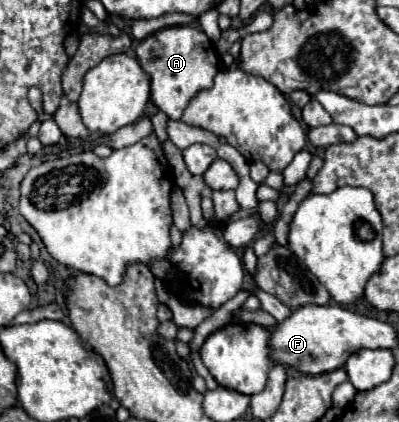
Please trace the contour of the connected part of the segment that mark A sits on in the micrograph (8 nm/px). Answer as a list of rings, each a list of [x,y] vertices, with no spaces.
[[[174,25],[152,33],[138,43],[134,55],[150,79],[152,103],[170,119],[180,119],[190,99],[198,91],[212,87],[212,79],[220,67],[220,57],[214,43],[206,37],[204,31],[192,25]]]

